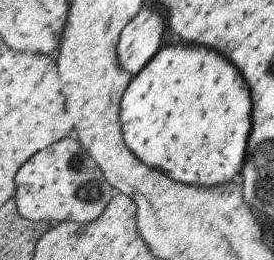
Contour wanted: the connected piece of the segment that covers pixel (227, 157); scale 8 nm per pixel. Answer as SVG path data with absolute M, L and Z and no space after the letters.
M173 44L163 46L154 59L142 68L139 76L134 78L134 82L124 96L122 114L124 135L129 148L139 156L139 160L143 160L145 164L151 164L151 168L159 168L161 172L167 172L167 176L171 176L173 180L179 180L185 184L199 184L199 186L217 186L217 184L231 182L233 176L239 174L243 168L245 154L247 154L247 138L251 134L251 94L241 72L215 50L209 50L205 46L173 46Z

